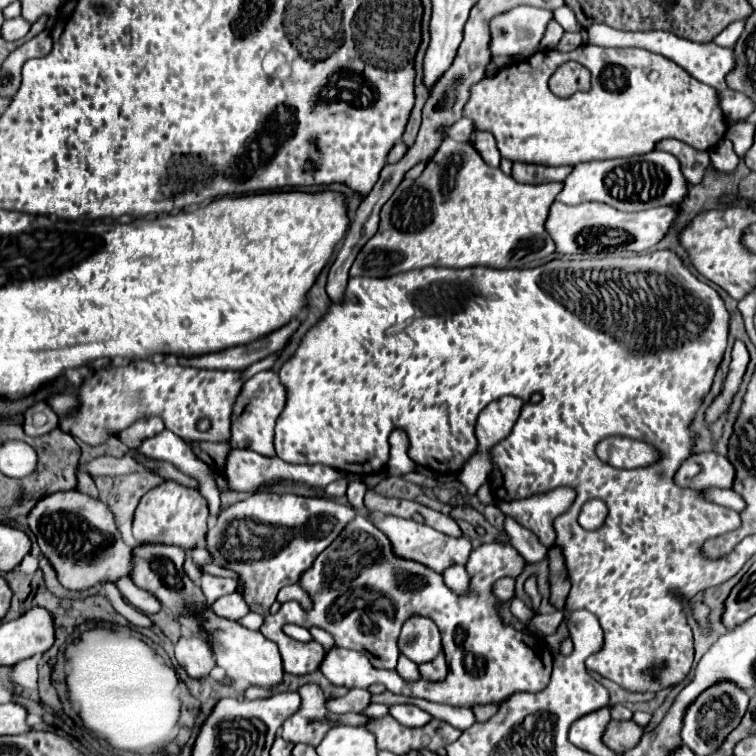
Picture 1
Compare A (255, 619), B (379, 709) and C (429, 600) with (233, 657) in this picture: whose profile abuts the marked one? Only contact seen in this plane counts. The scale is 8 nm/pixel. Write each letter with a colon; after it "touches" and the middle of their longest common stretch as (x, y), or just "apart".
A: touches (246, 627)
B: apart
C: touches (276, 645)

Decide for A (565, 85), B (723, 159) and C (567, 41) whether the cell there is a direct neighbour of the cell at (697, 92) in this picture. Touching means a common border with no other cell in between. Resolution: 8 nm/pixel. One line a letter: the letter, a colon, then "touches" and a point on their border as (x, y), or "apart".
A: touches (574, 93)
B: touches (716, 143)
C: touches (568, 51)

